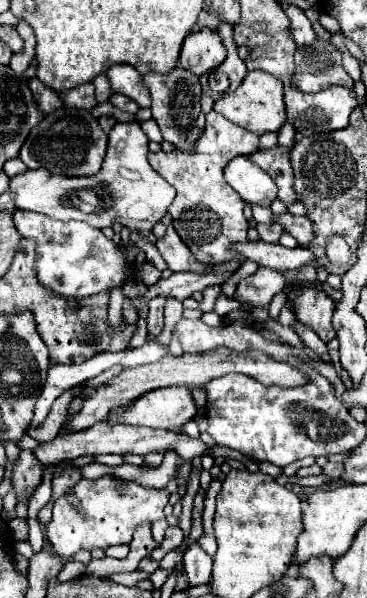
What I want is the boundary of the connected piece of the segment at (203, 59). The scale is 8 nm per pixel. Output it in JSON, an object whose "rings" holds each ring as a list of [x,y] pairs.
{"rings":[[[203,27],[197,33],[191,33],[183,41],[181,57],[179,57],[179,67],[203,75],[217,65],[221,65],[227,57],[227,49],[223,47],[223,39],[219,37],[217,31]]]}

